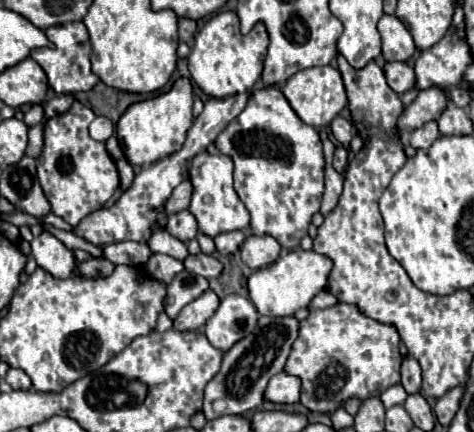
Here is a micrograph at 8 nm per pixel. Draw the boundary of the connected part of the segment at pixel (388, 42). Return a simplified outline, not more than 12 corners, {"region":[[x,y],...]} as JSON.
{"region":[[397,16],[379,20],[383,58],[407,62],[415,42]]}

